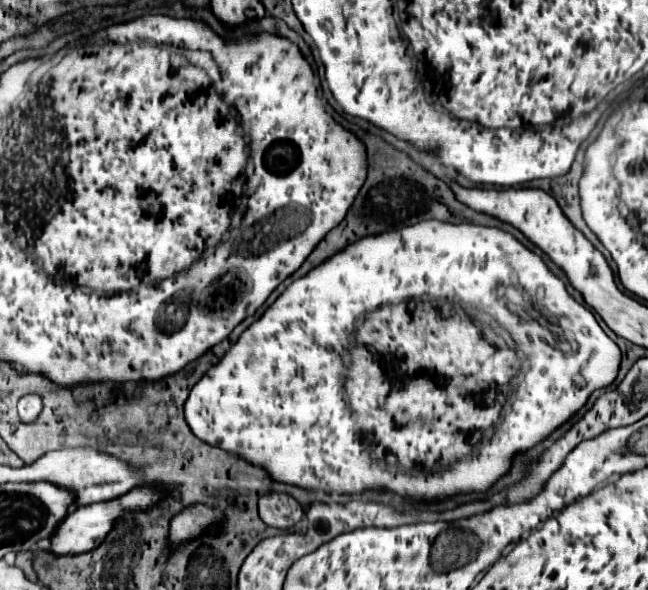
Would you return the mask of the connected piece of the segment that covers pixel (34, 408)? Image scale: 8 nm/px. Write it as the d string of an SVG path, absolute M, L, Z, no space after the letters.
M26 396L24 398L24 412L18 412L20 420L22 422L34 422L40 414L40 408L42 408L40 396Z

